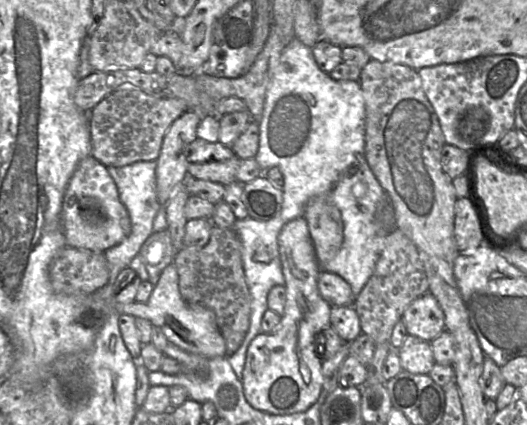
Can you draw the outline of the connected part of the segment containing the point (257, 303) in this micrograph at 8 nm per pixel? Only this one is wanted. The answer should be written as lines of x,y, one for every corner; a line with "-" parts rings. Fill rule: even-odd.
294,37
282,51
267,87
263,114
258,122
259,148
254,157
264,172
272,167
281,171
284,178
282,208
270,220
248,217
236,219
232,226
242,243
242,265
251,296
249,329
239,348
228,356
228,362
239,380
242,380
247,349
261,332
261,320
268,309
268,292
273,286
285,283
279,257
279,232
289,221
303,217
310,198
326,196
339,209
344,225
342,245
334,258
322,265
322,270
341,276
355,296
374,270
389,232
381,228
377,209
388,196
364,155
365,123
365,102
360,82
333,80
318,67
312,48
-
350,168
356,168
356,173
350,175
-
260,249
269,253
269,262
255,260

